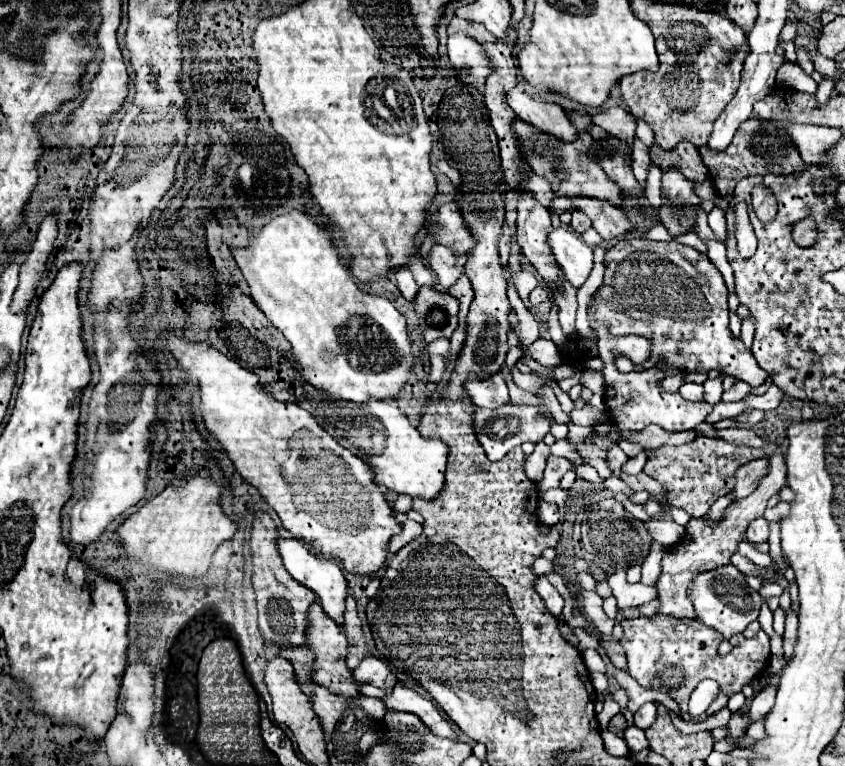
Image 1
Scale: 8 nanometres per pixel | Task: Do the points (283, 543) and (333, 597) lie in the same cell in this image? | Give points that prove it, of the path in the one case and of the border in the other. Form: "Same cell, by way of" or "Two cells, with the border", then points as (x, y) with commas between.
Same cell, by way of (313, 568)

